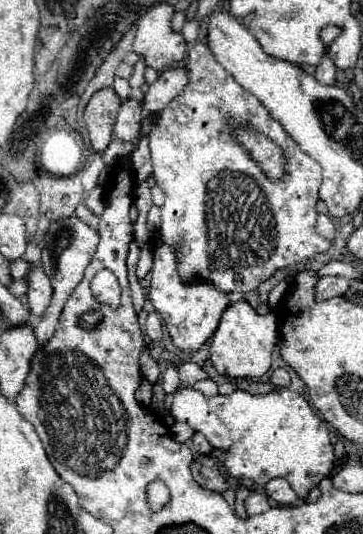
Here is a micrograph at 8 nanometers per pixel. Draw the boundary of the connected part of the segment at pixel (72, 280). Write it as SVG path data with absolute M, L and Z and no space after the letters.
M71 216L71 218L55 220L51 224L49 232L45 234L43 242L45 242L45 246L43 246L43 270L49 276L51 284L53 284L53 300L51 300L47 312L39 318L39 322L35 322L35 328L33 328L41 346L55 334L59 314L61 314L67 298L75 290L75 286L81 282L83 272L85 272L87 264L91 262L91 258L95 254L95 248L99 244L99 234L91 226L81 222L77 216Z

